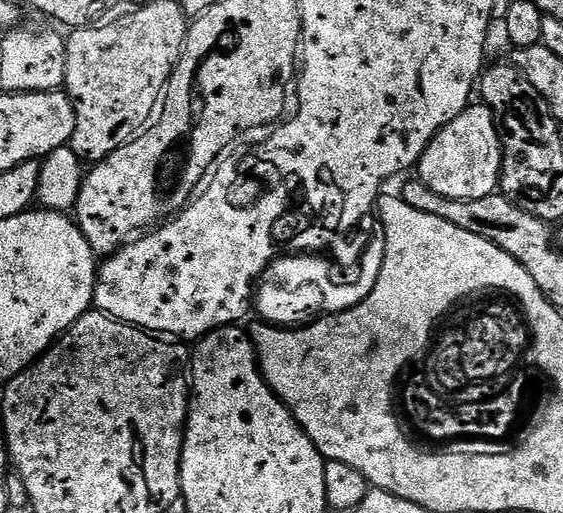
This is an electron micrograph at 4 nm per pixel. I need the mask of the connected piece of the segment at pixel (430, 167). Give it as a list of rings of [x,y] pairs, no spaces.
[[[469,104],[450,124],[446,124],[432,138],[418,163],[418,181],[430,192],[450,200],[482,200],[482,196],[497,193],[504,153],[496,131],[496,121],[488,107]]]

